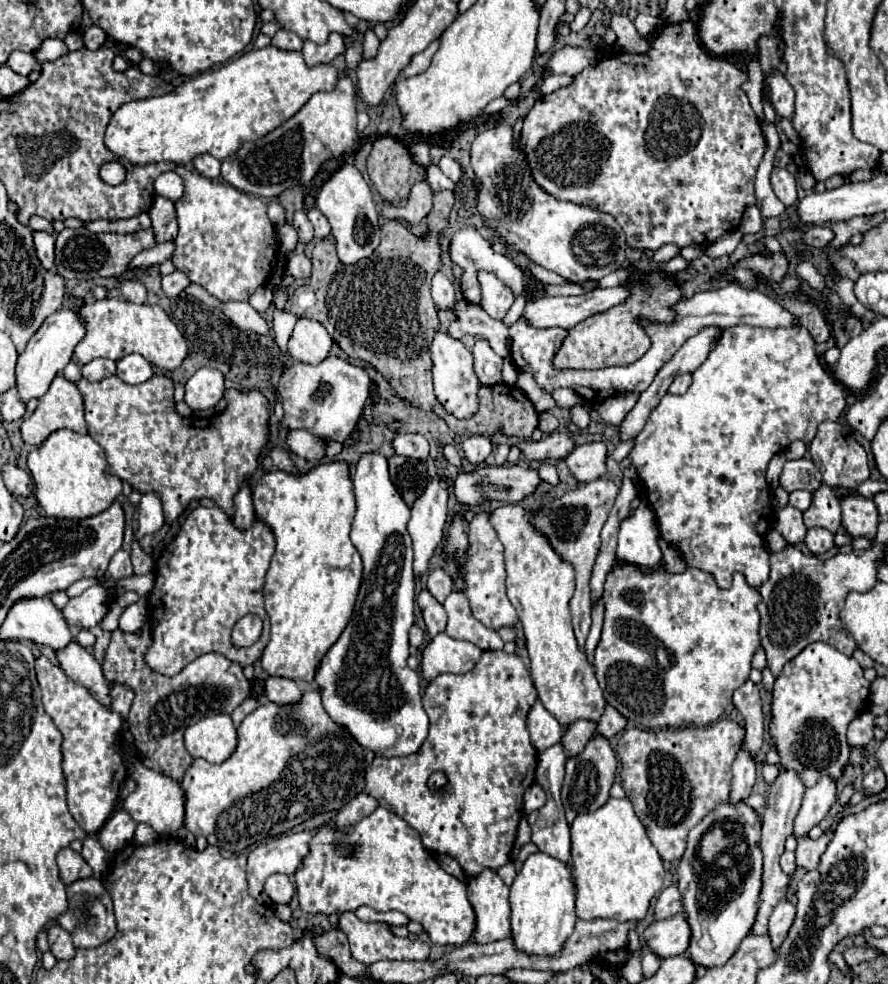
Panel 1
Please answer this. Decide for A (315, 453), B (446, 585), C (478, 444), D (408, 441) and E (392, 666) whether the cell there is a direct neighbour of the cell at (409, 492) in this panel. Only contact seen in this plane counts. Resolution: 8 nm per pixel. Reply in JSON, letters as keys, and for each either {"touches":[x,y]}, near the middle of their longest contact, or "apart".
{"A":"apart","B":"apart","C":"apart","D":{"touches":[409,457]},"E":{"touches":[394,485]}}

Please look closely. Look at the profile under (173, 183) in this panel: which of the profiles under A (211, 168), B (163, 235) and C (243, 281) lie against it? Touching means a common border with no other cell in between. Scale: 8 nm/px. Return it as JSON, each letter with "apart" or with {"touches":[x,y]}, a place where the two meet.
{"A":"apart","B":{"touches":[166,197]},"C":{"touches":[182,183]}}

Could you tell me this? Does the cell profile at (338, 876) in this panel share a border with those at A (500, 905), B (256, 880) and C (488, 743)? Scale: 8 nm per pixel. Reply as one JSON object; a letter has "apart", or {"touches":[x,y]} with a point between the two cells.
{"A":{"touches":[472,909]},"B":{"touches":[306,854]},"C":{"touches":[409,826]}}

